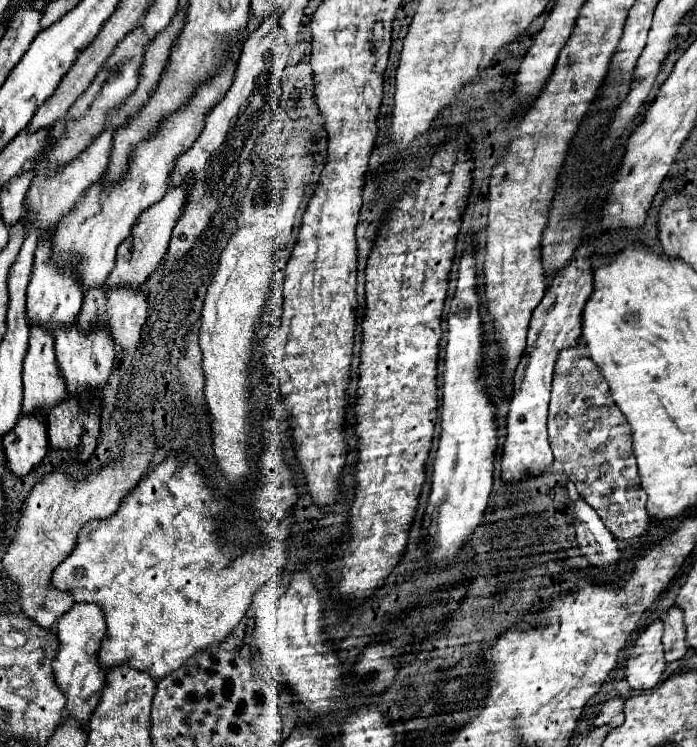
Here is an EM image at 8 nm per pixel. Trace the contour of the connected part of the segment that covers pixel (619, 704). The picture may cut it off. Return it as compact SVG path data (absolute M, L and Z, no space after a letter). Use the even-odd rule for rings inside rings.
M615 696L611 700L607 700L601 709L601 714L597 716L597 726L599 724L609 724L612 728L621 725L624 722L624 702L625 699Z

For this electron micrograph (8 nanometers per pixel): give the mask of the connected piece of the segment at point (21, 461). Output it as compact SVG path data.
M21 416L19 424L3 436L7 470L21 478L27 476L47 456L47 428L39 416Z

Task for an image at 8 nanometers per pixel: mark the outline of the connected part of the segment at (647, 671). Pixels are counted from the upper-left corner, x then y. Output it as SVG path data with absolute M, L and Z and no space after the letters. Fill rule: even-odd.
M655 622L655 632L641 634L631 650L631 656L625 664L625 680L635 690L651 690L659 684L665 670L663 658L663 622Z

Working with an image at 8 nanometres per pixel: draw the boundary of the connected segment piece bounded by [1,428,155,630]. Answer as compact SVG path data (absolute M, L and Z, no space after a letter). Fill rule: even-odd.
M135 428L135 432L127 432L125 436L125 448L121 452L123 460L115 462L115 464L105 464L101 466L97 476L89 476L85 480L71 480L67 474L63 474L61 470L45 476L29 494L27 502L25 502L25 510L19 518L19 524L15 528L15 536L11 540L11 544L5 550L5 556L1 560L1 576L9 578L11 582L15 582L15 586L19 588L19 612L29 616L39 628L43 630L51 630L55 626L55 622L71 610L73 600L71 594L67 592L55 592L55 588L49 586L51 574L53 570L71 554L75 540L77 540L77 532L89 522L89 520L103 520L109 518L117 512L121 500L137 486L143 470L149 466L151 458L155 452L155 440L151 440L151 432L147 432L147 428Z

